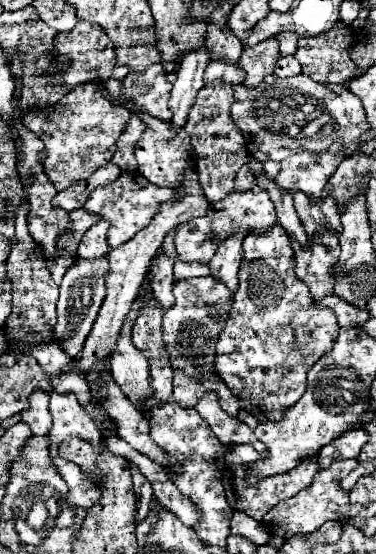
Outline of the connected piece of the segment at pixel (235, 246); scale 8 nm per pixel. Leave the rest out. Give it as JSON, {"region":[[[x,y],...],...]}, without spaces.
{"region":[[[237,232],[233,236],[229,236],[225,242],[219,244],[217,254],[213,256],[213,260],[209,262],[209,270],[211,270],[211,278],[223,282],[231,294],[235,294],[237,286],[239,286],[239,266],[241,266],[241,242],[247,234],[245,232]]]}

